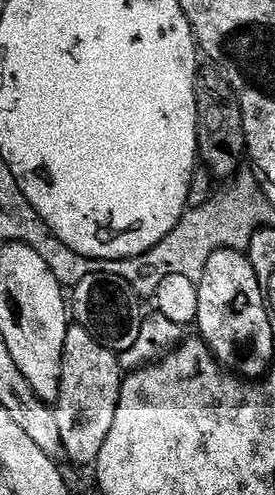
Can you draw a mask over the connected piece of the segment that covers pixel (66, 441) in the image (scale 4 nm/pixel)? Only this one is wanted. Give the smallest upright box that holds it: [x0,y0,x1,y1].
[55,323,123,466]

